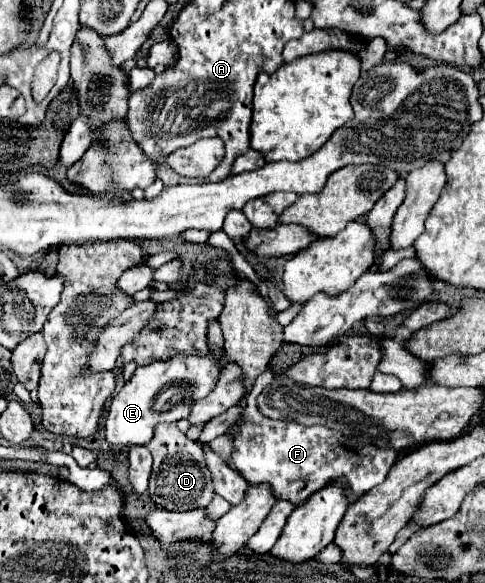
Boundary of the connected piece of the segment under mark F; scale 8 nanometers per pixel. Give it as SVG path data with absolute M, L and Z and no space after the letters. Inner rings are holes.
M267 369L256 379L247 396L245 415L237 425L231 425L233 453L231 461L235 469L247 479L247 483L269 483L277 499L287 499L295 505L303 503L311 493L319 491L323 485L345 477L351 493L351 501L357 501L363 493L385 481L391 465L397 459L393 449L371 449L371 445L355 445L355 441L343 441L339 433L311 425L305 427L293 421L275 421L265 417L257 407L257 397L273 381L274 375Z

